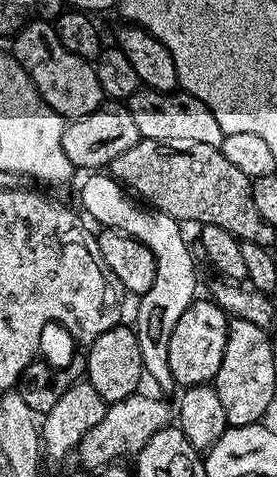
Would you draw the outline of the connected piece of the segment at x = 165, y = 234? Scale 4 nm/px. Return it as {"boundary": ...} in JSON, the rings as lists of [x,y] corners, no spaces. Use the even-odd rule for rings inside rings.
{"boundary":[[[104,171],[91,172],[83,179],[80,189],[81,210],[107,230],[124,232],[151,249],[156,257],[156,278],[151,289],[139,296],[134,328],[139,342],[143,372],[162,389],[174,389],[175,381],[168,364],[169,342],[176,323],[194,302],[196,267],[192,253],[182,233],[183,226],[170,215],[138,202],[117,179]],[[89,214],[89,215],[88,215]]]}

